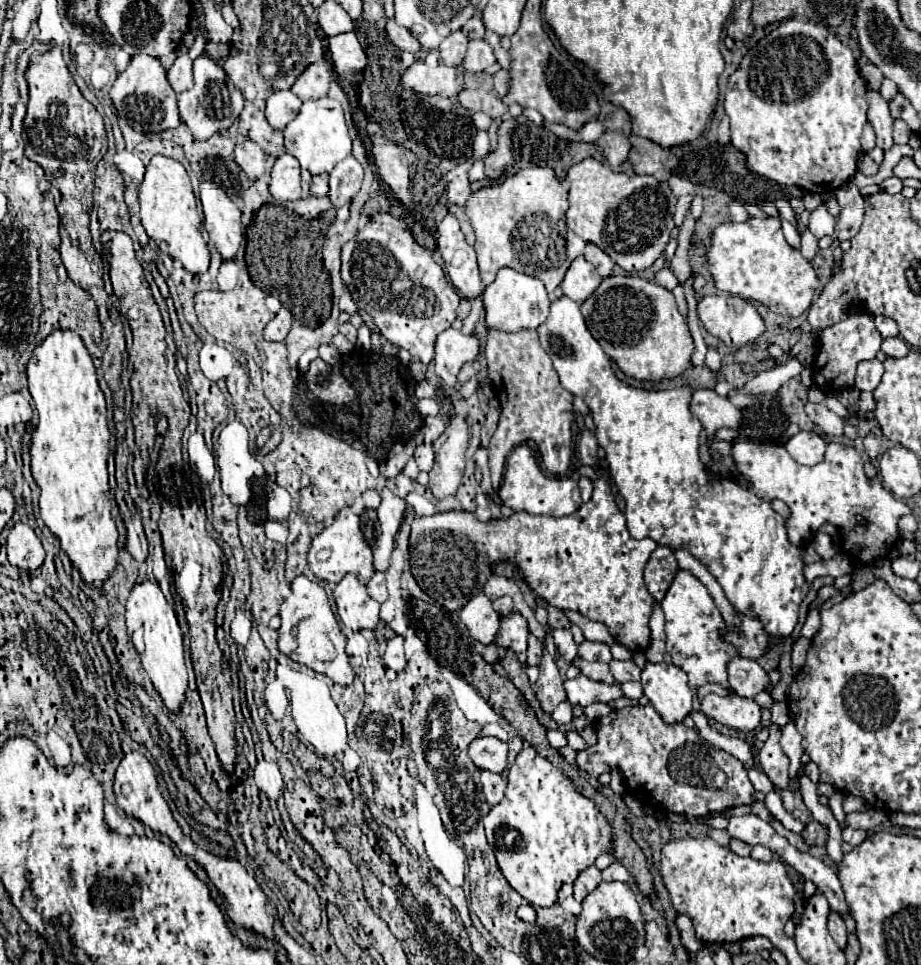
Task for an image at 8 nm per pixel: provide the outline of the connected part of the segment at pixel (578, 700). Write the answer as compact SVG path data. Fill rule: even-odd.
M577 676L575 680L565 680L567 700L571 704L589 706L593 702L611 702L623 698L623 690L619 690L619 682L613 682L611 686L605 682L595 682L587 676Z

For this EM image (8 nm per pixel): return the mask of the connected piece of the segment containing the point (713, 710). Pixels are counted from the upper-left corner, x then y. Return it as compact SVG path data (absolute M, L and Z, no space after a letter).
M729 692L727 696L719 694L707 694L701 702L701 712L707 714L707 718L713 718L725 726L731 726L735 730L751 732L759 726L761 720L761 708L755 700L739 698L737 694Z

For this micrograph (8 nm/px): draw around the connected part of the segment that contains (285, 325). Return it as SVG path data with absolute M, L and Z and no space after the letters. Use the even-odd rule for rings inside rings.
M281 308L281 310L277 312L277 316L265 326L263 336L265 336L267 340L273 340L273 342L283 342L285 336L289 334L289 330L291 330L291 324L293 324L291 312L289 312L287 308Z

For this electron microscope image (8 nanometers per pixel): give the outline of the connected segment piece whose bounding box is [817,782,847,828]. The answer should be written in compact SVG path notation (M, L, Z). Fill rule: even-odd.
M819 782L817 786L819 786L819 794L827 794L827 796L829 796L829 808L831 808L833 816L837 818L839 826L845 828L845 826L847 826L847 824L845 824L845 812L843 812L843 808L841 808L841 798L843 798L843 794L841 794L839 790L835 790L835 786L829 786L829 784L825 784L825 782Z

